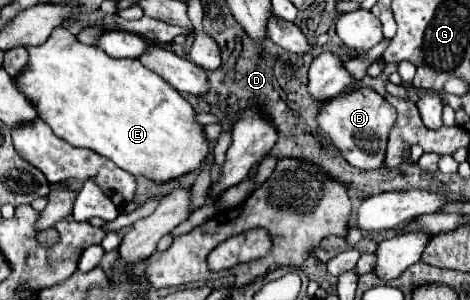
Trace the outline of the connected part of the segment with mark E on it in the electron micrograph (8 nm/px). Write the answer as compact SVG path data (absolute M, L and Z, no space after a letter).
M64 26L56 28L42 46L28 46L26 50L30 60L22 76L16 78L16 84L26 98L34 102L40 118L68 144L88 148L112 160L128 174L144 176L156 184L194 172L208 158L208 138L204 136L204 126L196 120L194 108L164 78L146 70L140 60L118 60L106 56L98 46L80 44Z

